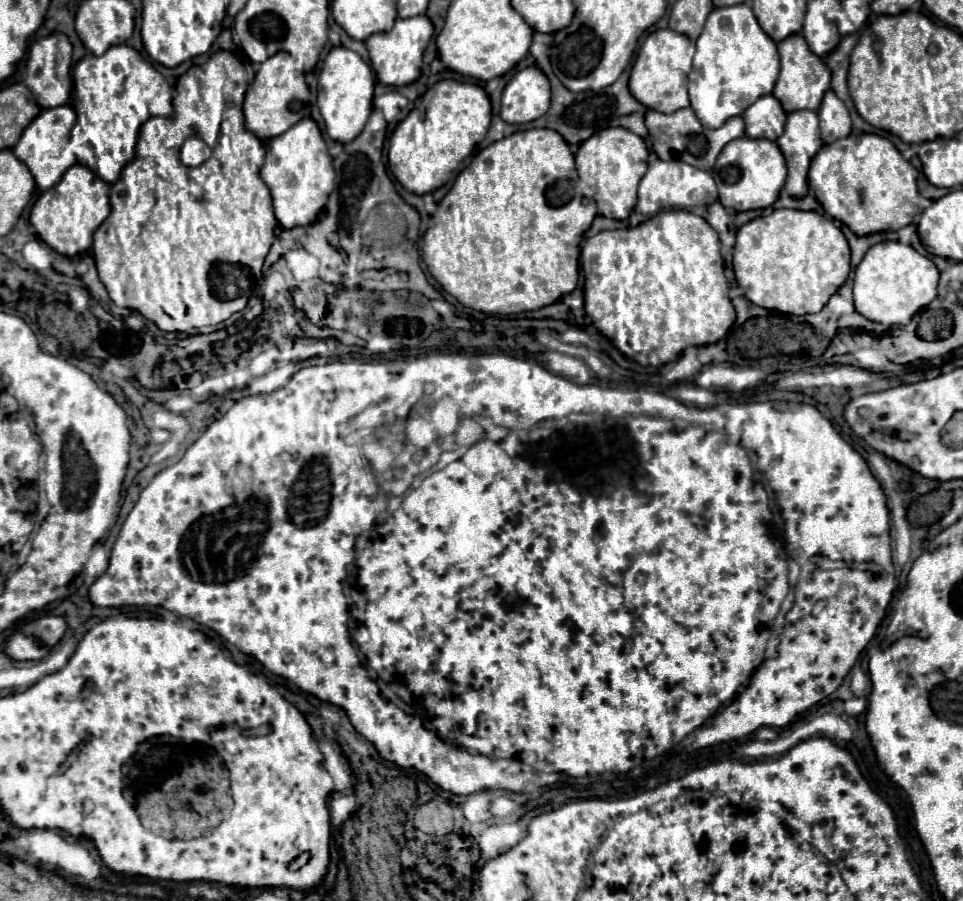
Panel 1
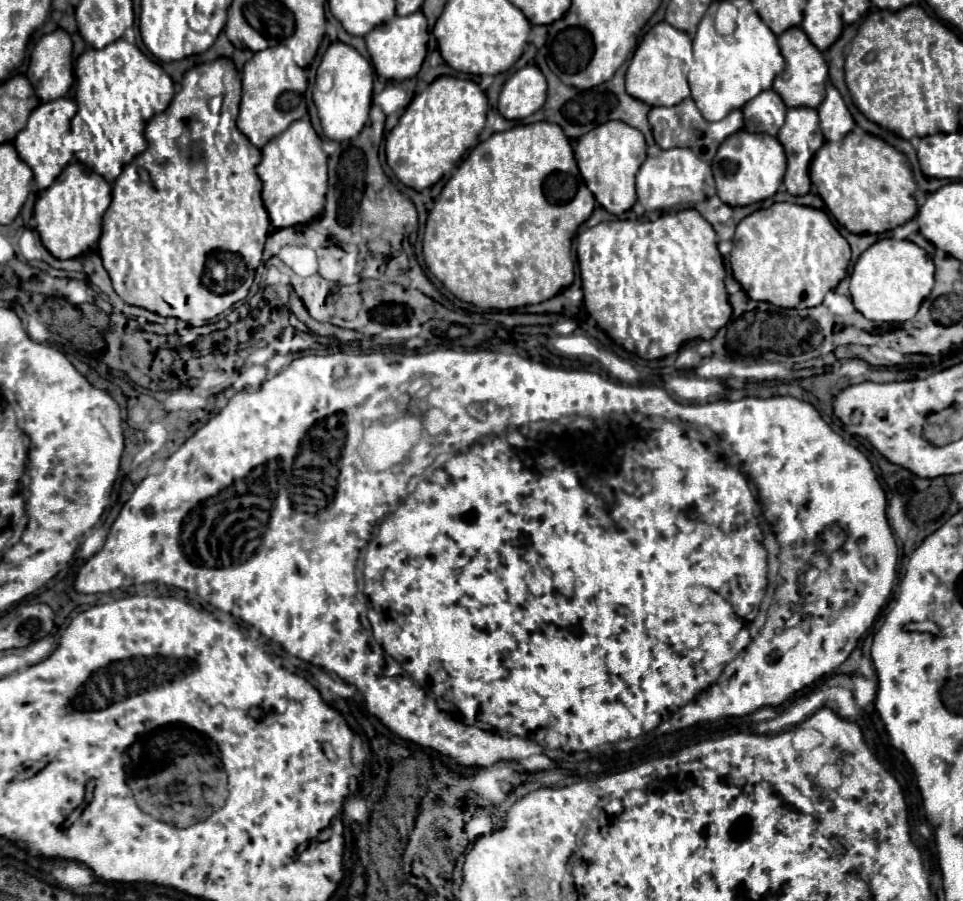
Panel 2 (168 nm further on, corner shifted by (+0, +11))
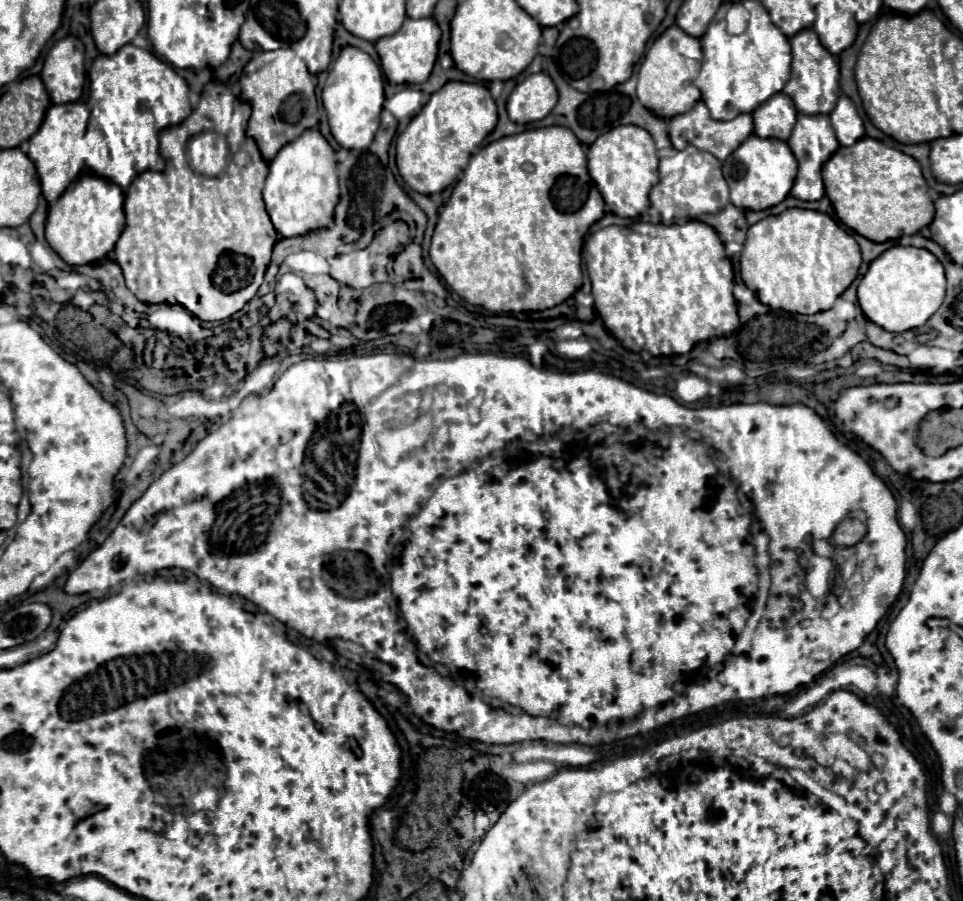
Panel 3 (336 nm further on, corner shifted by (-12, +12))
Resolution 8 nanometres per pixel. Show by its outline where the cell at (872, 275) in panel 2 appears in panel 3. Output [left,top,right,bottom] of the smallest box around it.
[858,247,946,333]

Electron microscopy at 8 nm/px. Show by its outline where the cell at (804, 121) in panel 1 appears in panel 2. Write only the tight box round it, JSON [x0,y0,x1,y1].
[778,108,824,196]

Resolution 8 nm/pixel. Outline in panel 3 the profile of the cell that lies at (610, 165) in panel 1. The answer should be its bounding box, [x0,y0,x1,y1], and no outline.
[587,125,658,219]

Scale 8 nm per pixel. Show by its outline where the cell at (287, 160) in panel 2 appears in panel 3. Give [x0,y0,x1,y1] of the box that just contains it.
[262,129,340,239]

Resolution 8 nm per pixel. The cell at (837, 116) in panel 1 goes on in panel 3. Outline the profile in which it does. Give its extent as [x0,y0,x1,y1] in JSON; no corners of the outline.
[830,95,864,147]

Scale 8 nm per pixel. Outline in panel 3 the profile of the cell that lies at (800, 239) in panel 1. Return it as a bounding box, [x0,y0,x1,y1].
[740,209,860,315]

